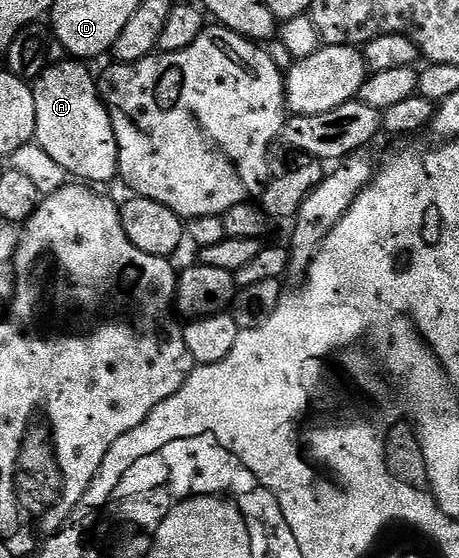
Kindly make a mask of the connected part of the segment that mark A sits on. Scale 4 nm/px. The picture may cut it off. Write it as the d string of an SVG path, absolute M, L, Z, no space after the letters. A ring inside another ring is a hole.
M64 59L68 61L60 61L57 63L49 64L48 68L36 78L32 85L32 94L34 95L34 111L36 112L36 136L34 138L35 144L42 147L42 151L46 151L46 155L50 155L50 159L54 159L54 163L58 163L69 173L73 178L79 179L84 183L96 183L92 181L112 181L117 180L120 172L120 164L118 163L118 143L114 135L114 127L112 120L108 114L108 108L104 105L104 98L100 96L100 87L97 78L92 77L92 73L87 69L87 64L81 63L76 59Z

